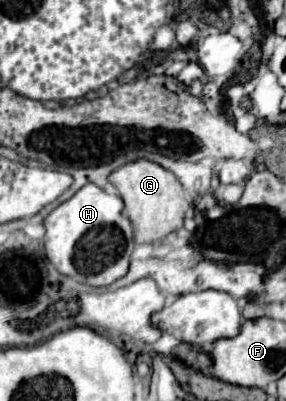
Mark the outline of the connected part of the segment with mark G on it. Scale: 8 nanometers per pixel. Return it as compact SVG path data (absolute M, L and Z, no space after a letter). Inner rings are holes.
M139 157L137 161L129 161L121 165L119 169L115 169L109 175L109 181L119 189L119 195L125 203L125 215L133 223L133 235L137 243L159 241L167 237L169 233L183 227L183 219L189 209L189 201L185 199L179 179L165 167L145 157Z

